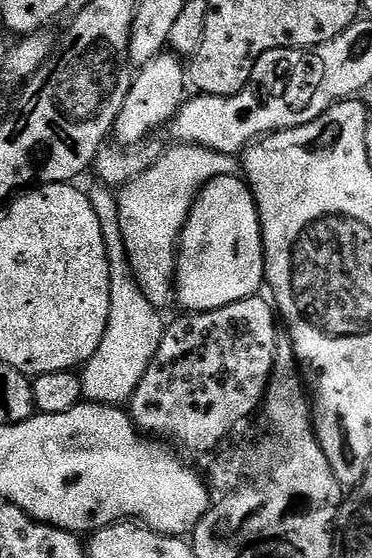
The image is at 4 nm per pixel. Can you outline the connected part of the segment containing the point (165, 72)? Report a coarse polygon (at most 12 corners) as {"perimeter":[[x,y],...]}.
{"perimeter":[[165,52],[135,71],[115,141],[139,147],[186,101],[186,66]]}

